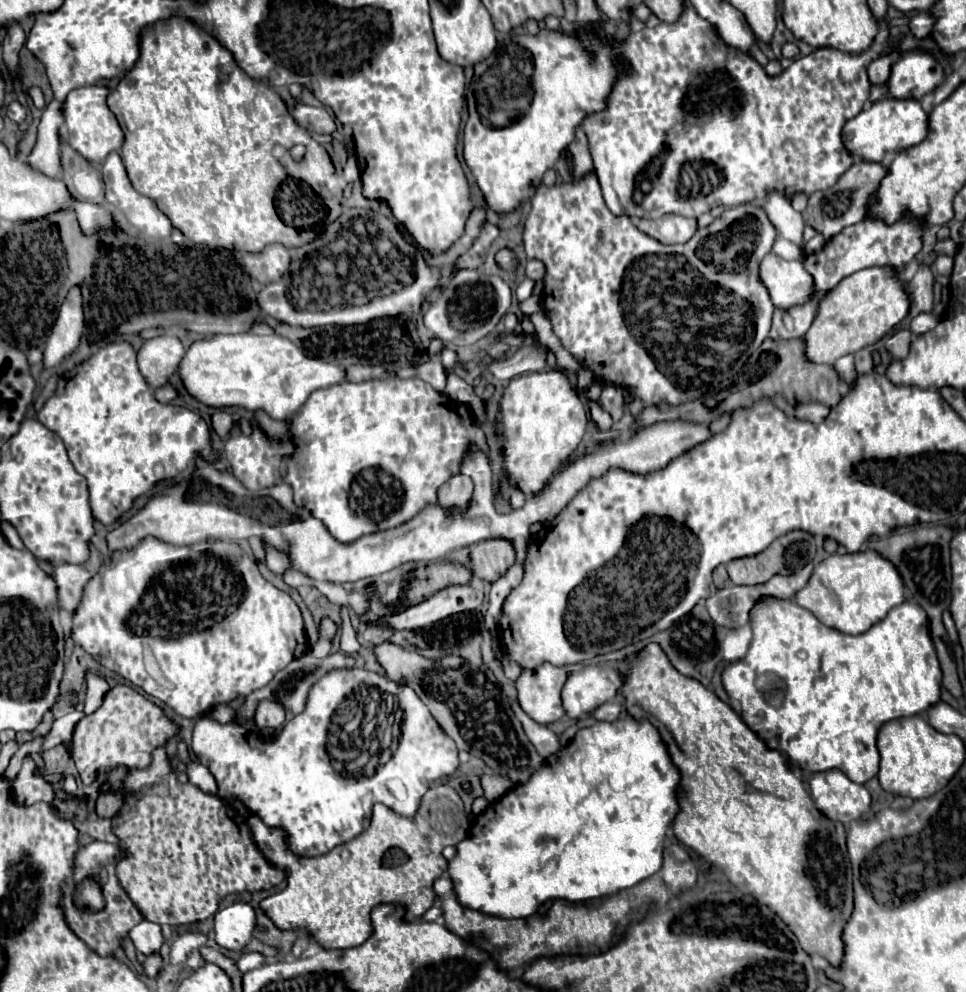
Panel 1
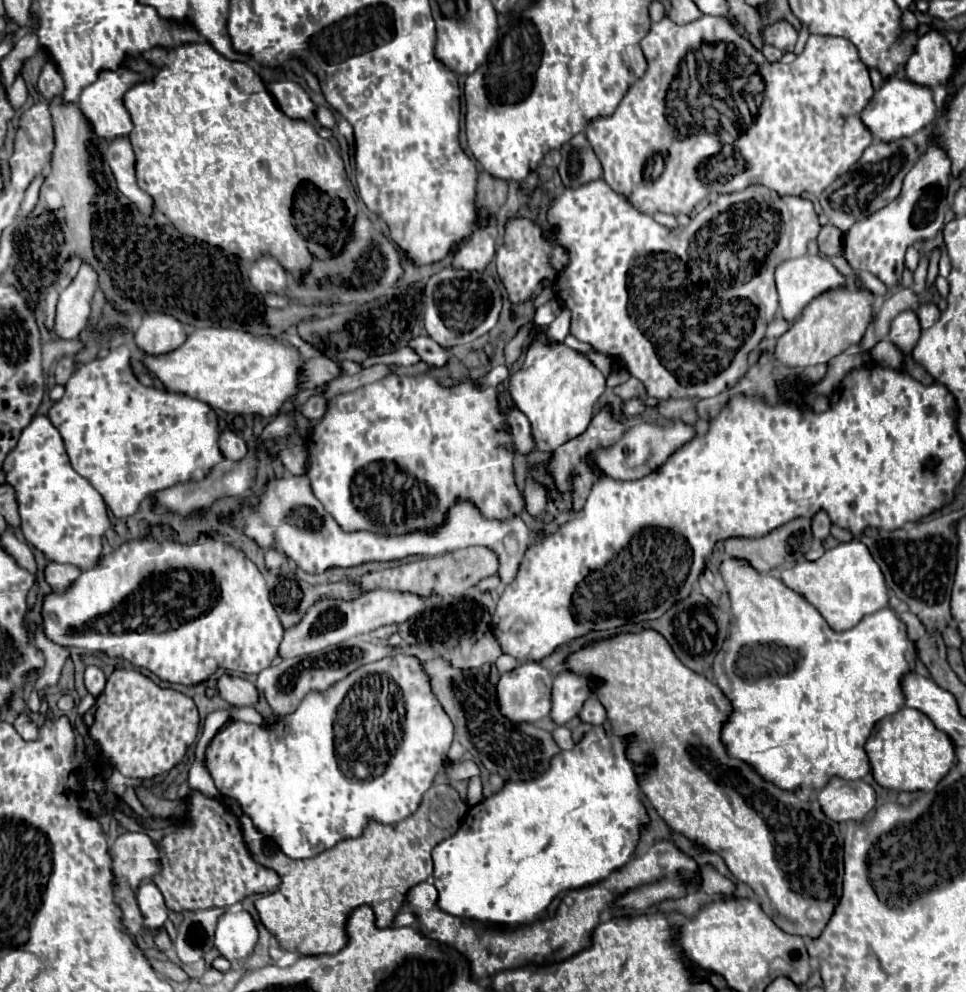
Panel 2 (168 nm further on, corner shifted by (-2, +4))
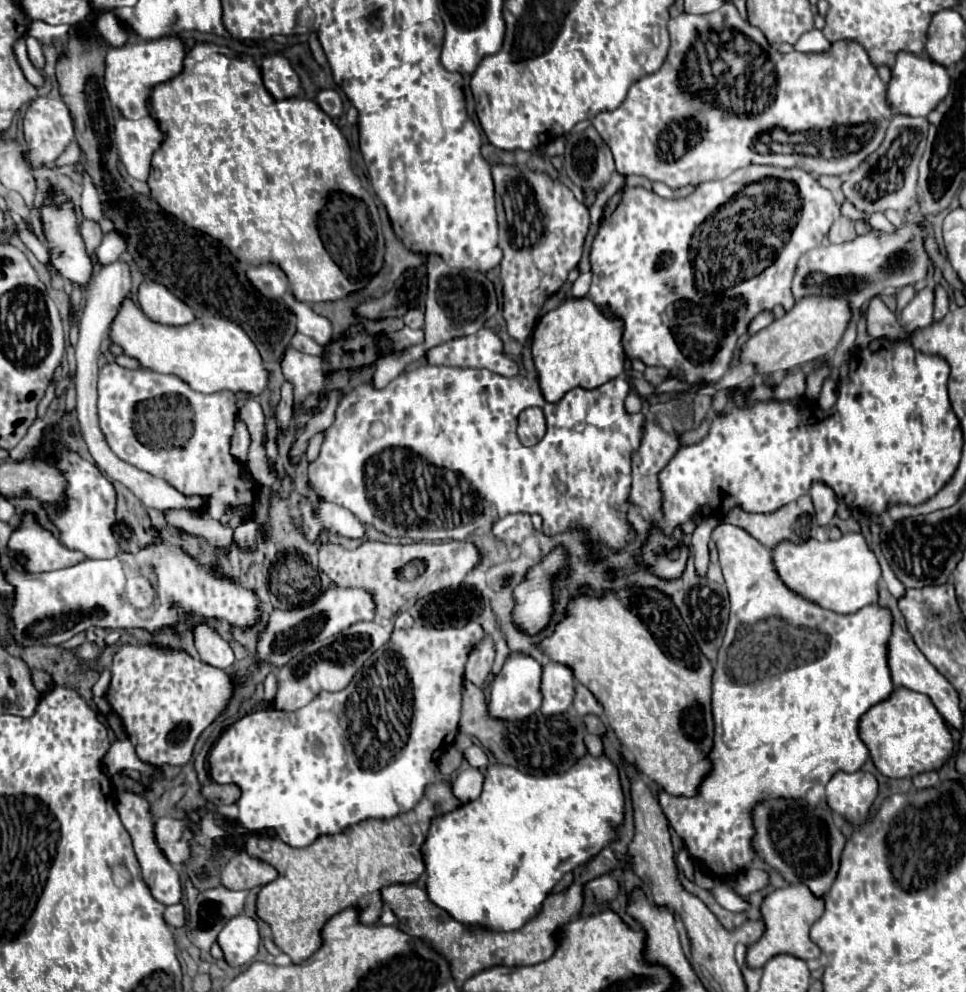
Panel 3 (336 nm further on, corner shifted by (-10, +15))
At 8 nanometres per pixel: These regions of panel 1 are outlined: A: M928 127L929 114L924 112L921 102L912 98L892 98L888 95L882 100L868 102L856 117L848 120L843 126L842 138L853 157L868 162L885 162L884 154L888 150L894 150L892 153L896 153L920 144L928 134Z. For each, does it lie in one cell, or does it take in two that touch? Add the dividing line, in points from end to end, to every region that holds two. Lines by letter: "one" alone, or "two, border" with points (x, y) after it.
A: one

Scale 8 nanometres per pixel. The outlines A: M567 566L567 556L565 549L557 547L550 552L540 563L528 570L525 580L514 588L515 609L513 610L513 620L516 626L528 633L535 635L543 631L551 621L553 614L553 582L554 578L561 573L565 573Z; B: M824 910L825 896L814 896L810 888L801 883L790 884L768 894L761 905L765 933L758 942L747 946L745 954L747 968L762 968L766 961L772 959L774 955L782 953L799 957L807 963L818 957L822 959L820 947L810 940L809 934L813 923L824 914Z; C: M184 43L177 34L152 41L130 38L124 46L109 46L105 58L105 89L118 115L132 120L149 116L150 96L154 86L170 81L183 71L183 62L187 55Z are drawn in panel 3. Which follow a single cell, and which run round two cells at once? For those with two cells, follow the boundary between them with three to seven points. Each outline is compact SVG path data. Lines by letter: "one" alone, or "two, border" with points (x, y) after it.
A: one
B: one
C: one

